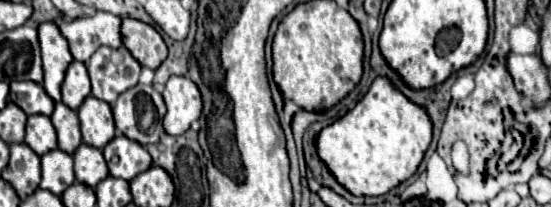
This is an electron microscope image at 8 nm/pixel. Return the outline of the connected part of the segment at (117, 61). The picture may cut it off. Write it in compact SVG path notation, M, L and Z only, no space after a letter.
M100 46L86 66L92 80L92 96L108 104L138 84L140 66L134 62L134 56L126 50L126 46Z

